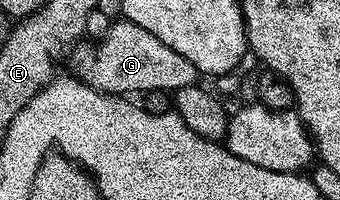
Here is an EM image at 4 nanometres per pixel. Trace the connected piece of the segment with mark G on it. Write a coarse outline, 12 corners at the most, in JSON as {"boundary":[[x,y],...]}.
{"boundary":[[121,18],[71,52],[93,91],[174,93],[197,82],[186,57]]}

